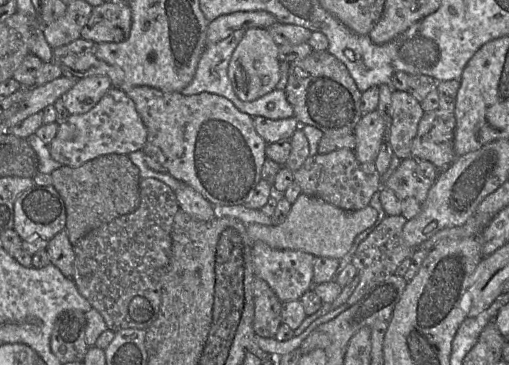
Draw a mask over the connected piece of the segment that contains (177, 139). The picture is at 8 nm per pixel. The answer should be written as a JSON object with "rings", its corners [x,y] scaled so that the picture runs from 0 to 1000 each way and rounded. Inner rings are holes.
{"rings":[[[181,142],[134,148],[118,159],[106,159],[106,170],[116,178],[126,208],[141,211],[145,216],[157,216],[175,208],[210,208],[224,238],[242,247],[259,271],[289,353],[289,384],[281,405],[281,419],[283,438],[293,460],[306,471],[330,477],[340,488],[356,496],[358,501],[375,510],[420,564],[479,562],[483,551],[493,545],[493,529],[515,490],[513,468],[525,433],[521,408],[527,392],[523,392],[523,386],[505,364],[499,345],[497,321],[468,301],[454,277],[438,263],[417,255],[401,252],[385,260],[361,260],[356,252],[324,252],[295,236],[259,236],[248,225],[238,192],[193,162]]]}

